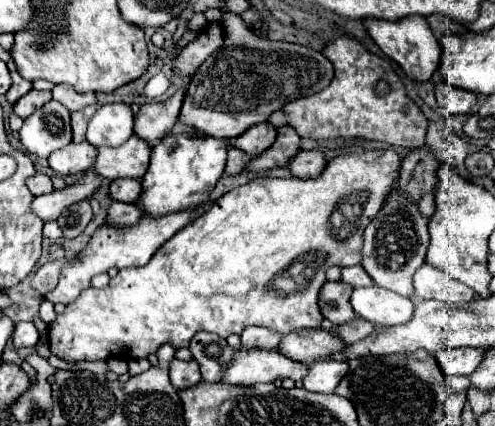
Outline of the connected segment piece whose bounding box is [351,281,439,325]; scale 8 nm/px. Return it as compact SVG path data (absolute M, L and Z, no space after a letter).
M373 281L373 287L363 287L363 289L355 289L351 295L351 305L355 309L355 313L359 317L363 317L369 323L375 325L405 325L409 319L413 319L415 309L421 301L439 301L439 299L419 299L415 295L411 297L401 297L389 289L381 289L377 287L377 283Z

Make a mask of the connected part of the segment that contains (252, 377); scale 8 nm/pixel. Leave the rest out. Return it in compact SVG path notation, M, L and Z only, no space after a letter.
M239 349L229 367L225 367L223 383L229 385L255 385L255 383L273 383L277 379L301 381L307 375L307 365L291 361L277 353L277 349Z

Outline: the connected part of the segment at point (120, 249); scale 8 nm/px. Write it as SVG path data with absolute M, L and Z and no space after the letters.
M193 207L193 209L185 209L185 211L177 211L177 213L169 213L169 215L163 215L163 217L149 217L145 215L135 227L127 229L127 231L115 231L111 229L109 225L107 227L99 227L91 241L87 243L87 247L83 249L81 253L81 259L73 265L67 265L63 271L61 271L61 277L59 277L59 285L55 287L55 291L47 293L45 299L51 301L51 303L63 303L63 305L69 305L73 303L79 293L83 289L89 287L91 279L97 275L97 273L107 273L111 267L115 269L127 269L127 267L141 267L145 265L153 253L167 241L171 239L179 229L183 229L187 223L191 223L193 219L199 217L199 207Z

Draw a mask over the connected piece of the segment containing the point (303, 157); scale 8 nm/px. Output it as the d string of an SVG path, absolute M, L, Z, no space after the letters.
M299 151L299 155L289 163L289 169L295 177L315 179L319 173L323 173L325 165L327 159L323 151Z

